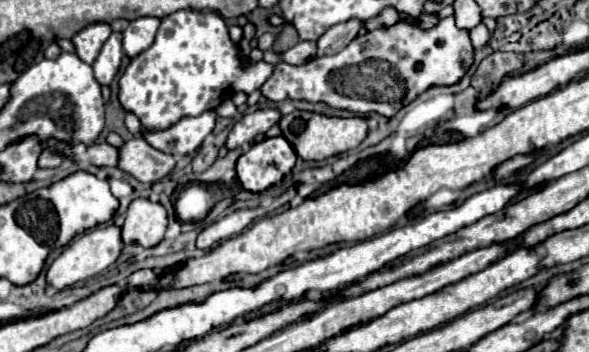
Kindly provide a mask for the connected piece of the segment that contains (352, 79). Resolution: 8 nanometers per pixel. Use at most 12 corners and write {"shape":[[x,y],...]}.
{"shape":[[453,17],[277,63],[269,101],[393,117],[471,67]]}

